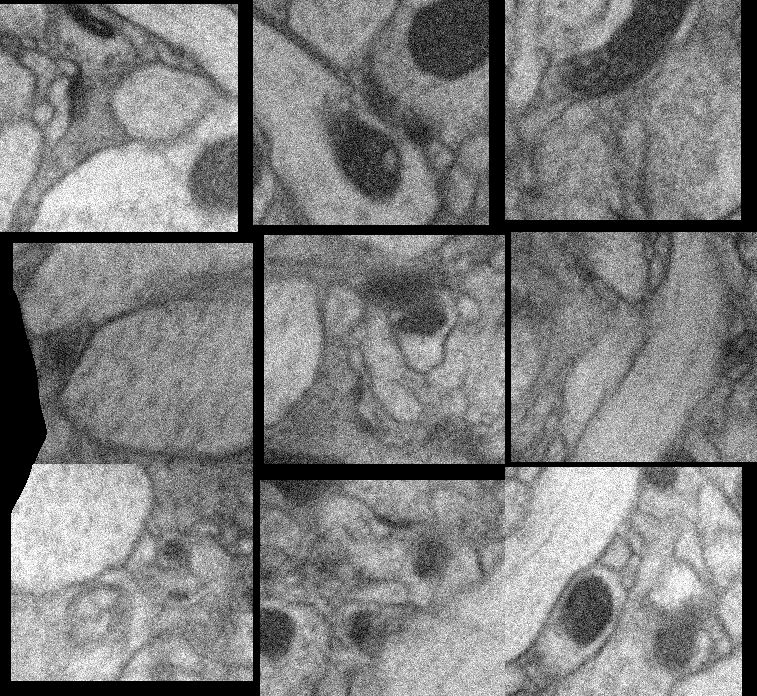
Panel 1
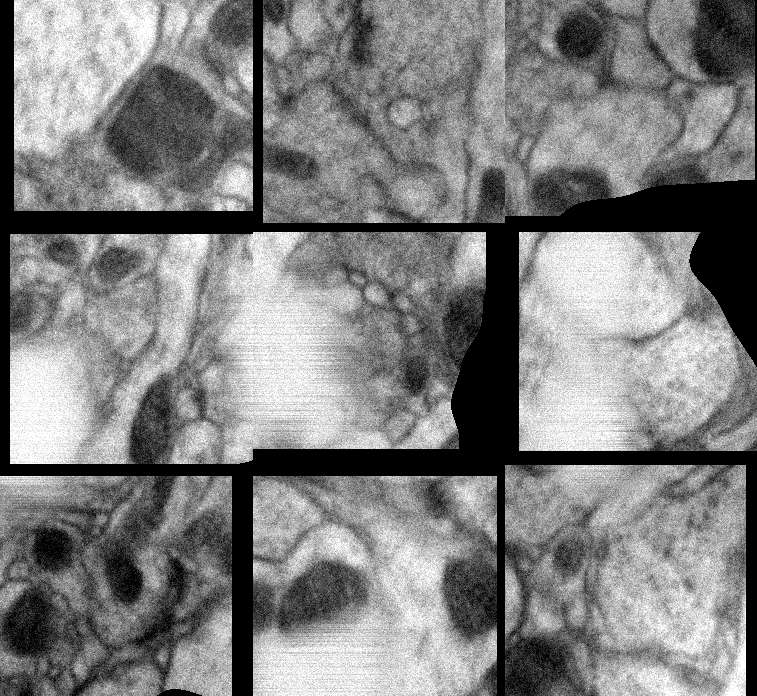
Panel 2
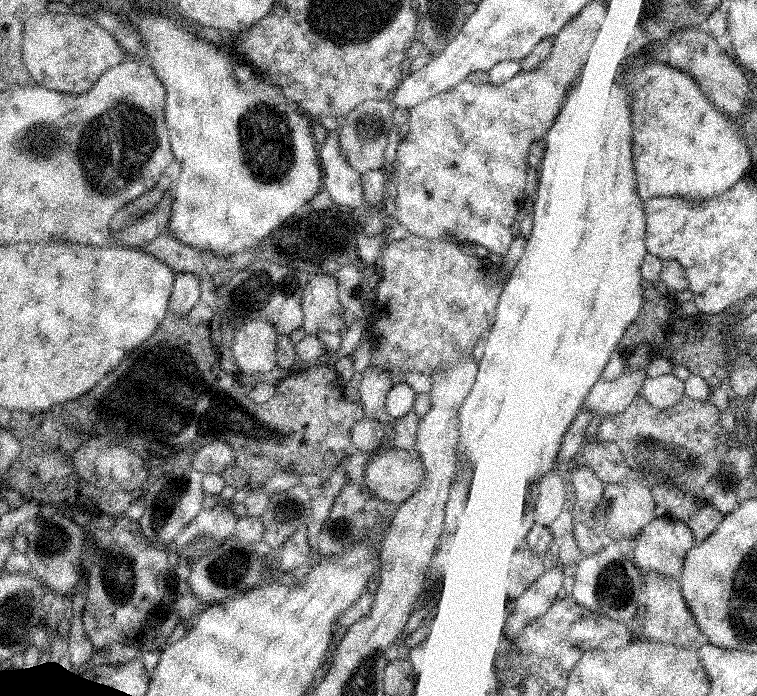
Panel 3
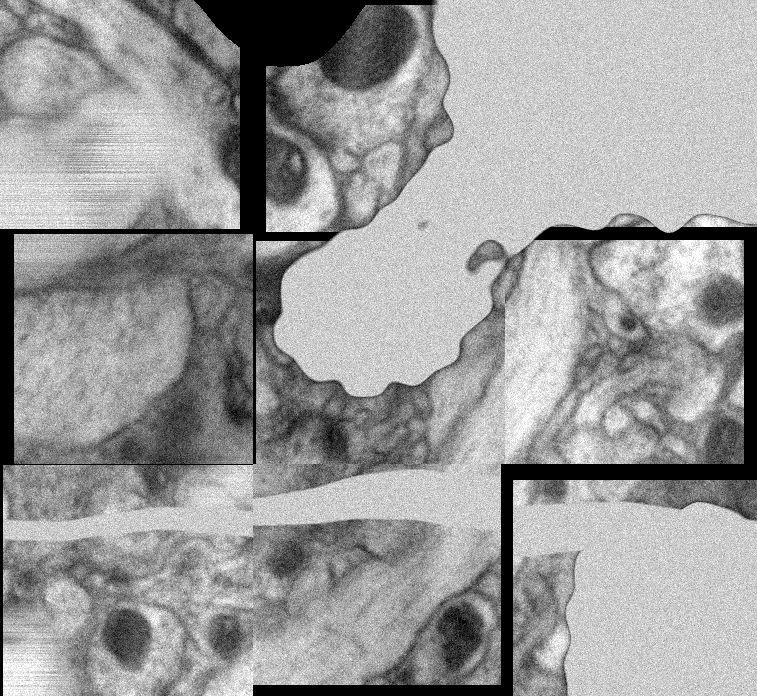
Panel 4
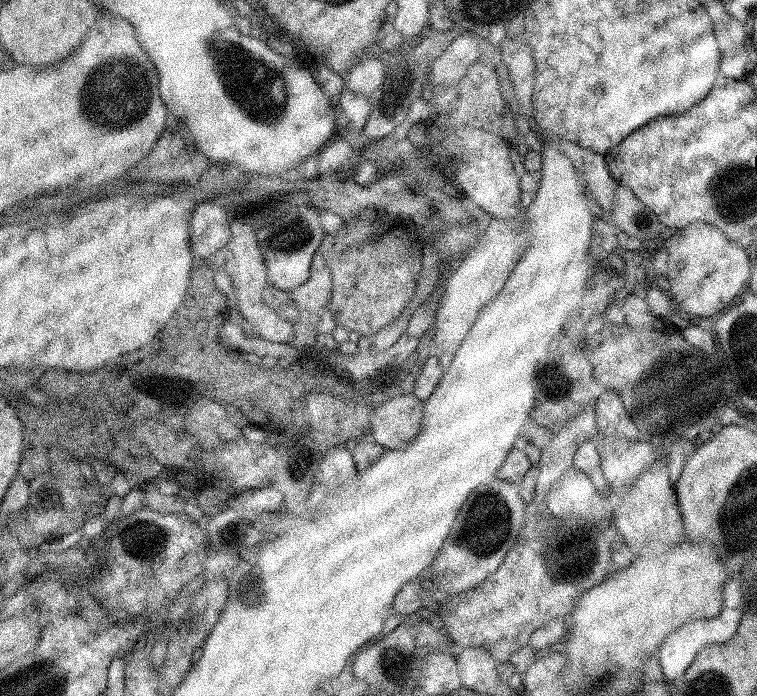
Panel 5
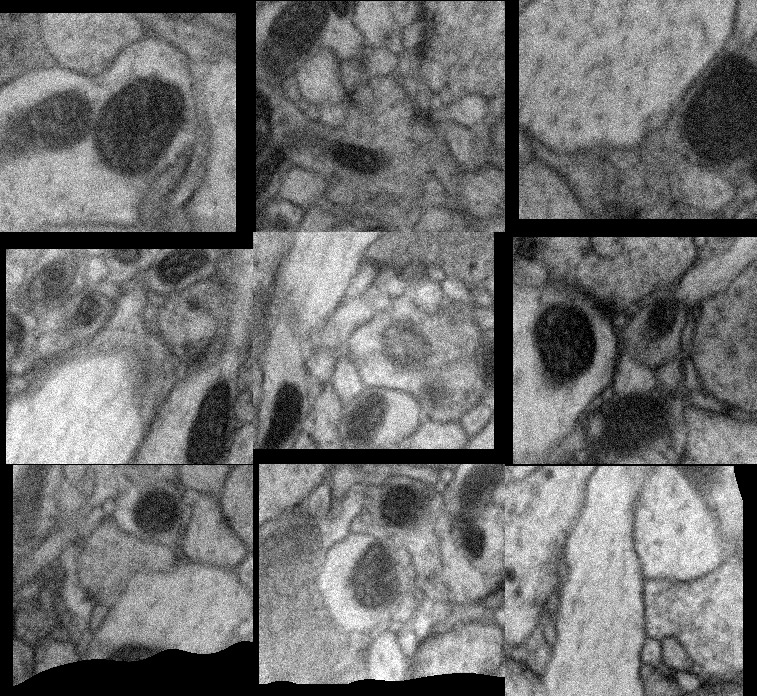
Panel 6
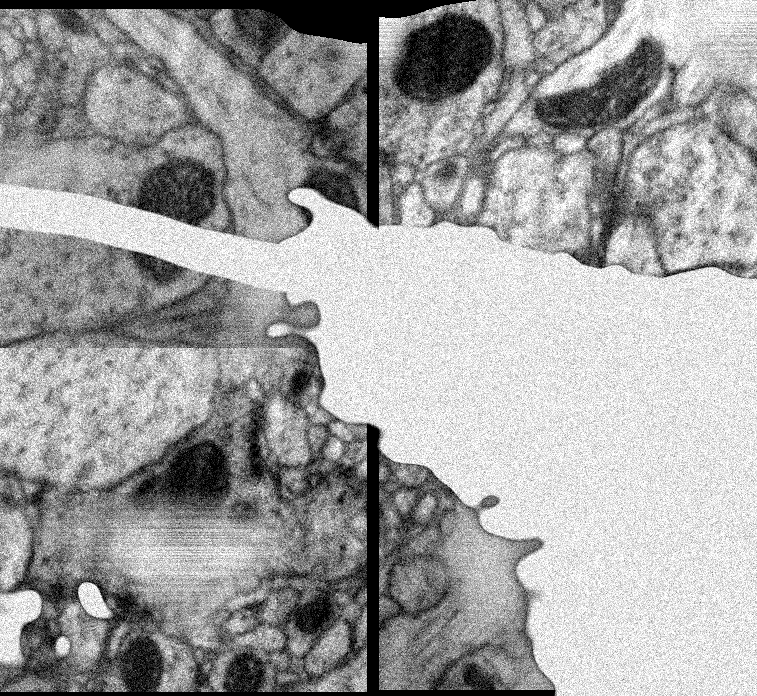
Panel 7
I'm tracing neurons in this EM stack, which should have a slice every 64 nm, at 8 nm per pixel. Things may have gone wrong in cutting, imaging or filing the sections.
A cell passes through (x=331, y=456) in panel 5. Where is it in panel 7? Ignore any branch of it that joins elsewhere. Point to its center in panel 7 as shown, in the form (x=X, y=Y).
(x=335, y=646)

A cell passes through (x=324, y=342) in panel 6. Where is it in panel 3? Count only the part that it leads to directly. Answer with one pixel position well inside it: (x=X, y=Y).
(x=608, y=398)

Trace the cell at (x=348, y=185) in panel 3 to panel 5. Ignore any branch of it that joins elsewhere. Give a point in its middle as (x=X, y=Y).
(x=358, y=108)

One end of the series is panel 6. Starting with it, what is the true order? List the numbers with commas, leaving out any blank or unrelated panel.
6, 2, 3, 7, 4, 1, 5

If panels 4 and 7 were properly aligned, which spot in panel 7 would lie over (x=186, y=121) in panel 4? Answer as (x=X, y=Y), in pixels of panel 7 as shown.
(x=263, y=160)

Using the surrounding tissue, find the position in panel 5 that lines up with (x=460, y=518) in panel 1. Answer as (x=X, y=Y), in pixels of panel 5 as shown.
(x=335, y=423)

